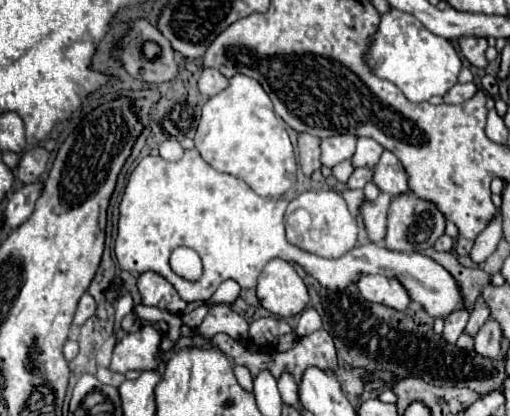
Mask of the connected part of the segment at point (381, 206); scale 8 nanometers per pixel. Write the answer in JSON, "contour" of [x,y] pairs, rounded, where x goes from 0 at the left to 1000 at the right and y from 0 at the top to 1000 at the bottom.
{"contour":[[[743,464],[743,474],[735,483],[712,488],[716,550],[720,550],[720,565],[731,584],[743,584],[743,579],[755,575],[763,493],[767,493],[767,469],[759,469],[759,464]]]}

